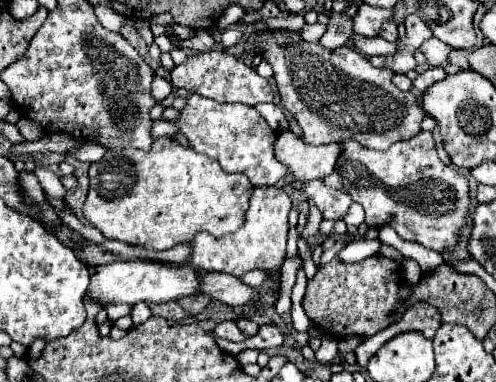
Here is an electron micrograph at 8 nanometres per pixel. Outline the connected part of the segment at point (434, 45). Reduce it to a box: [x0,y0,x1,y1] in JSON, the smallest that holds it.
[422,37,452,67]

